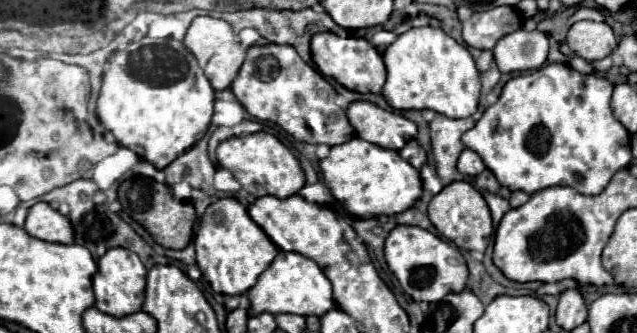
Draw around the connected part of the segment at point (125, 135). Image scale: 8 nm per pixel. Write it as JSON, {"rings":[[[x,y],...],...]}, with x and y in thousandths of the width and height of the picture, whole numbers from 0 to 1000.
{"rings":[[[226,108],[223,120],[201,132],[195,150],[179,156],[176,174],[179,180],[170,180],[163,198],[166,246],[154,288],[151,342],[163,384],[179,402],[185,432],[210,450],[220,474],[254,511],[323,402],[336,336],[336,264],[298,150],[273,114],[242,120]]]}

